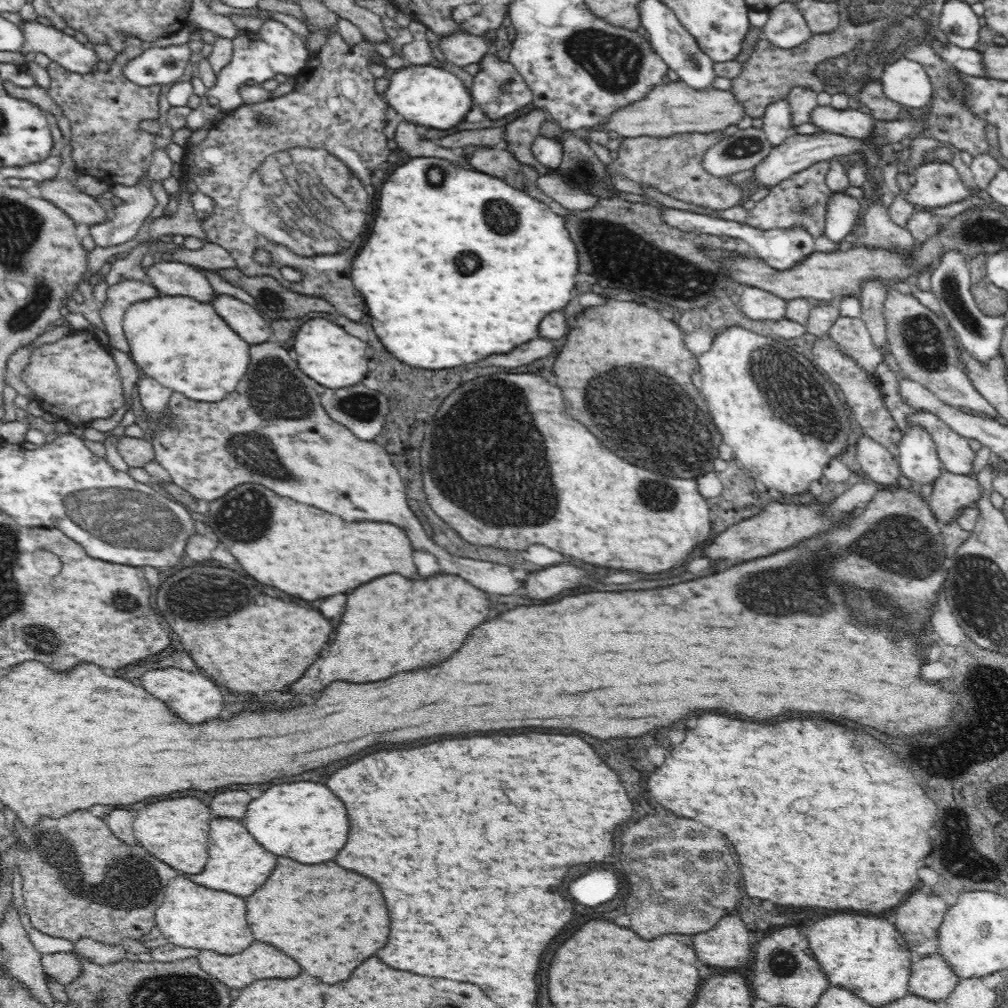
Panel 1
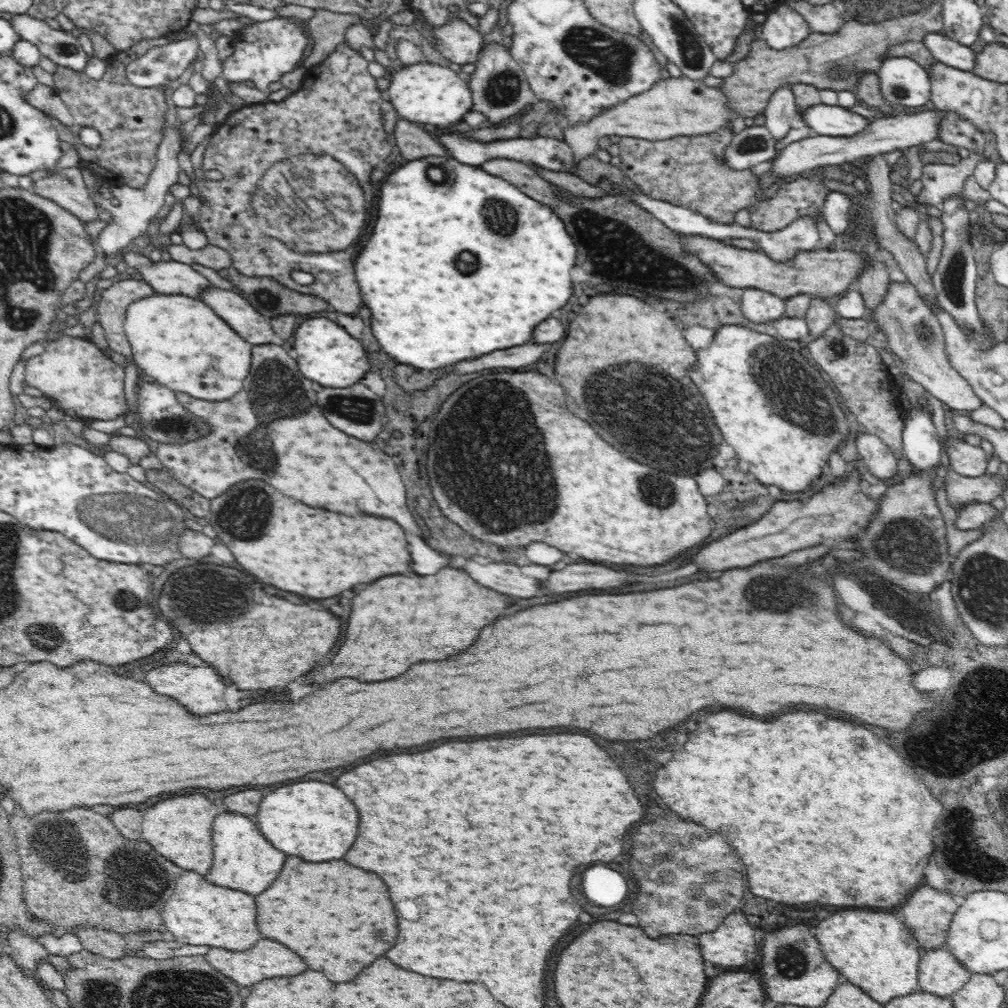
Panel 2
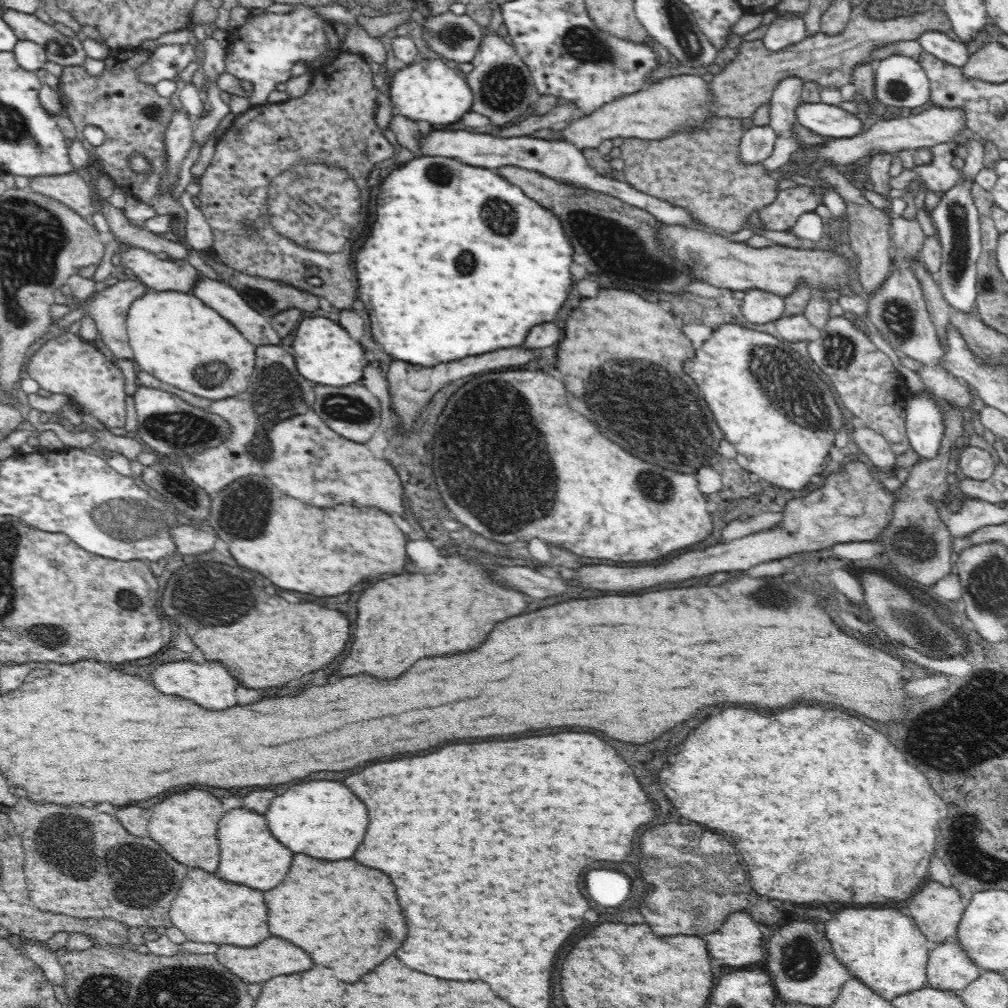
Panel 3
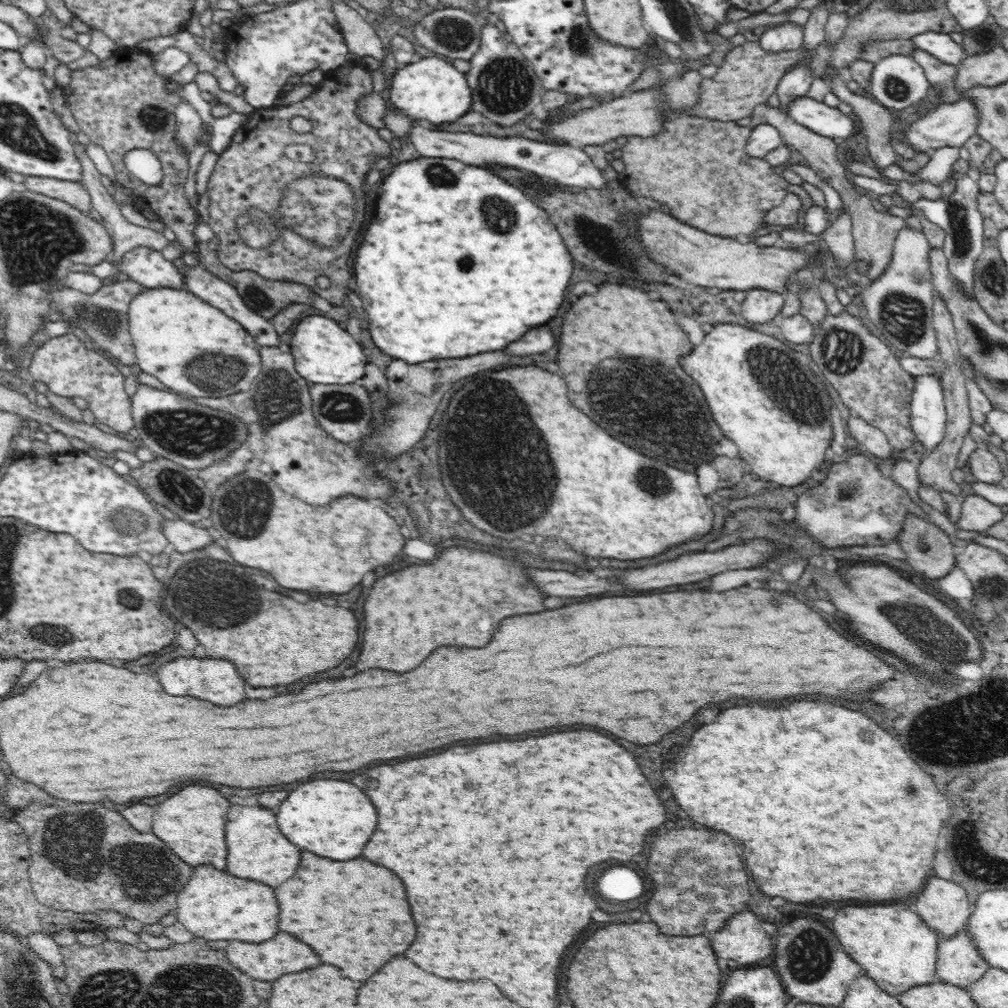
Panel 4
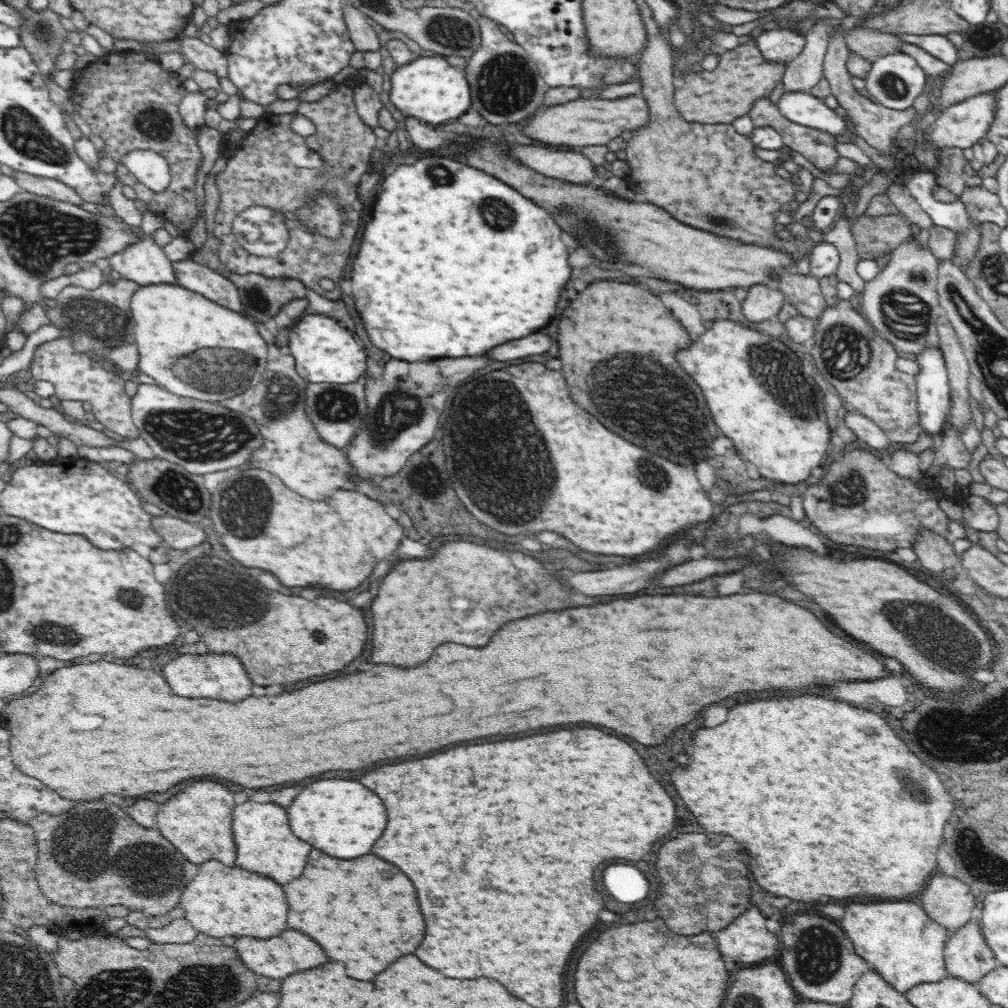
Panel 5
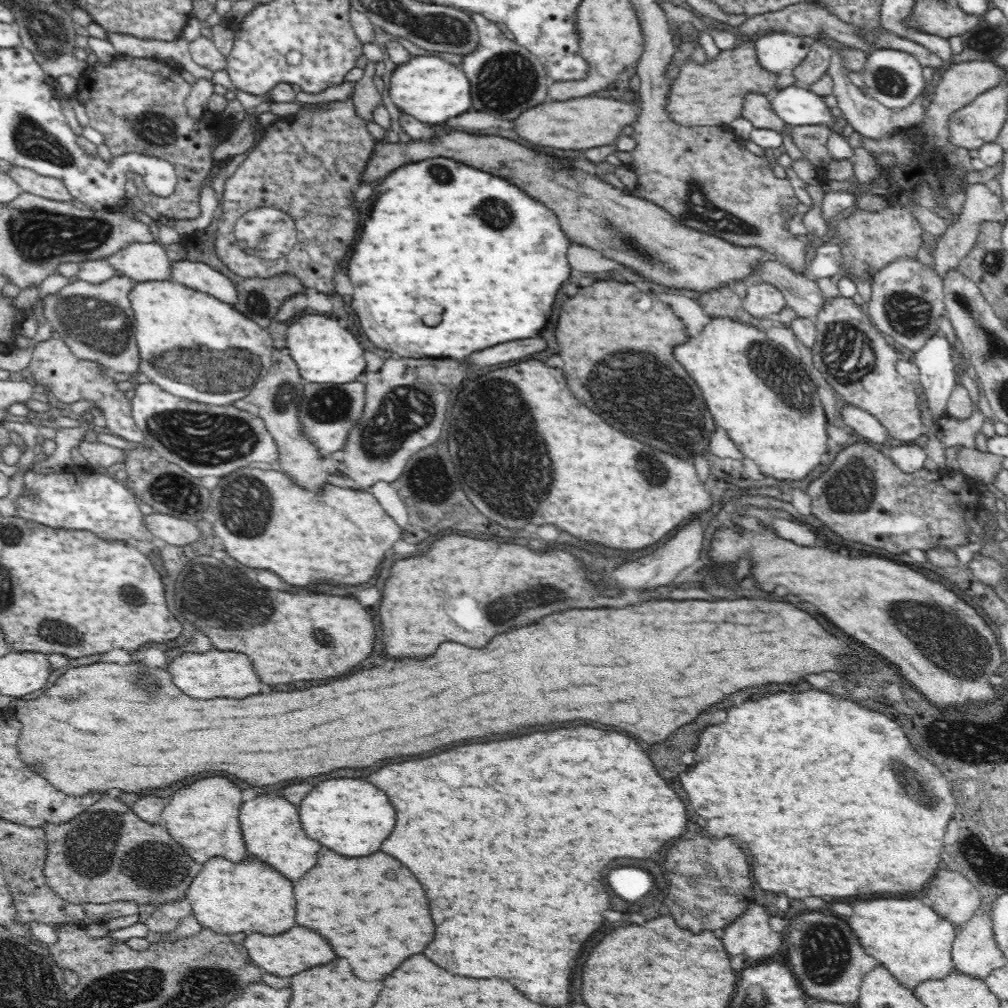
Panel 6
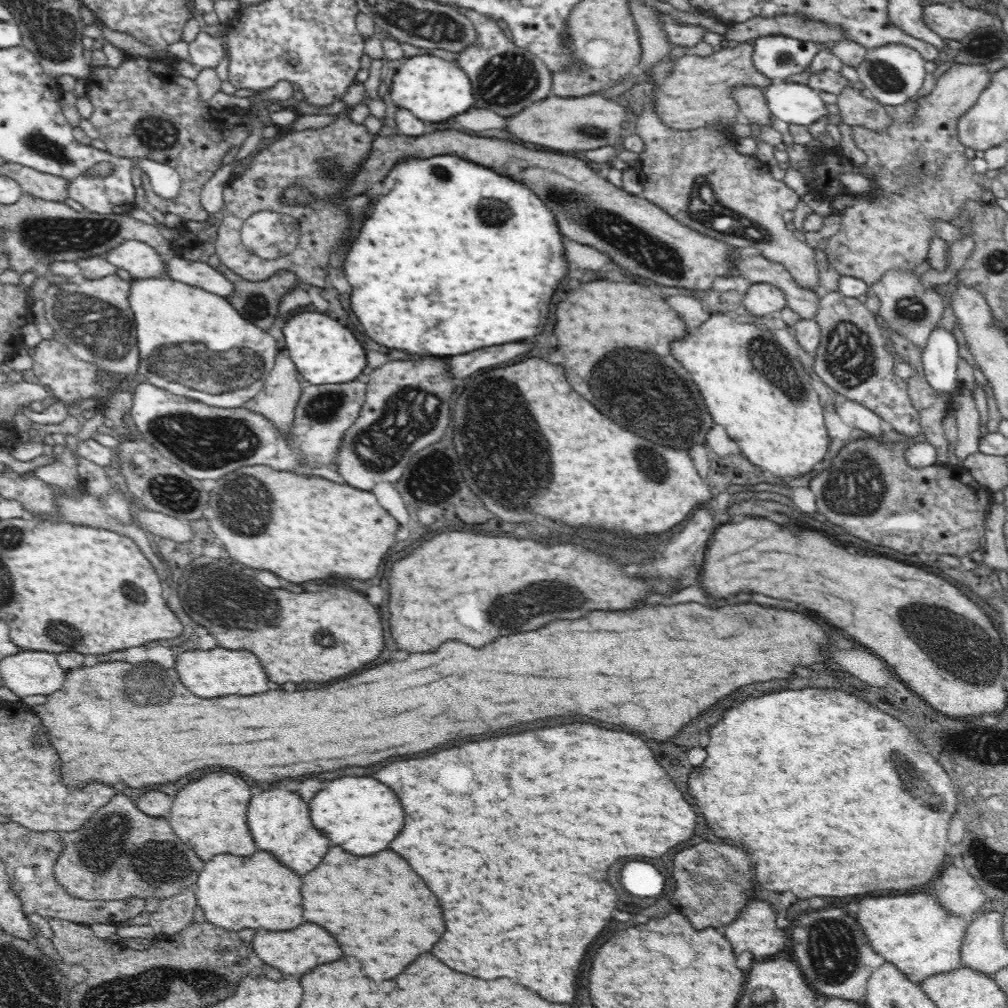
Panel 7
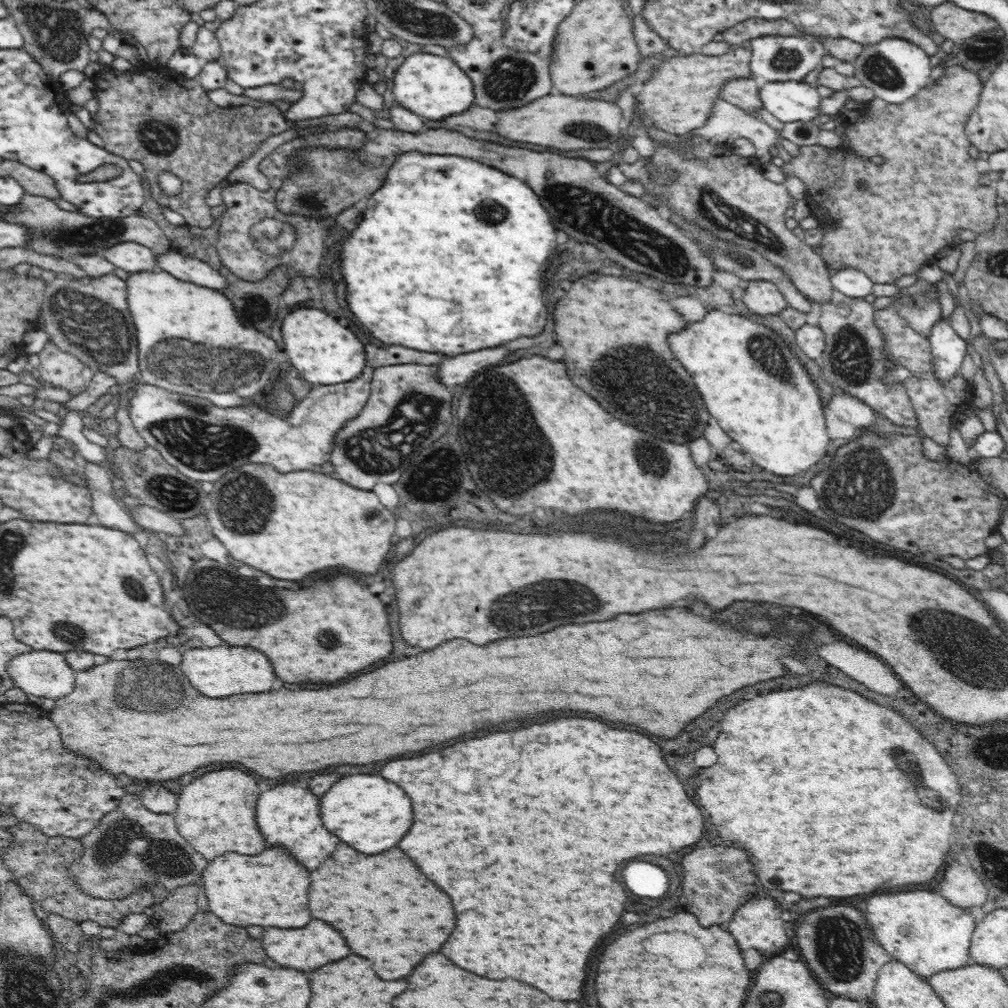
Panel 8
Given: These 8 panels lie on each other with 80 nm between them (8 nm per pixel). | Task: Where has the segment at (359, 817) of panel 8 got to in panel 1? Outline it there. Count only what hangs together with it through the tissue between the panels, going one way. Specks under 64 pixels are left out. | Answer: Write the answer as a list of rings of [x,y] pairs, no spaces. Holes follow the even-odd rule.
[[[294,782],[268,788],[248,806],[244,822],[266,850],[302,864],[332,860],[332,854],[344,846],[344,834],[348,834],[348,826],[344,826],[344,806],[340,806],[318,782]]]

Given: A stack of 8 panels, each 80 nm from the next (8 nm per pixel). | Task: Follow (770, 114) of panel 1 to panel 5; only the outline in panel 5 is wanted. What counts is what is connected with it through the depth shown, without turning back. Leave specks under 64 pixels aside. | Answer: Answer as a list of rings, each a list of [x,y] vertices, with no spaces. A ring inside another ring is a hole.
[[[816,19],[814,24],[807,28],[802,34],[805,36],[804,51],[795,59],[787,64],[783,80],[784,92],[808,92],[823,77],[824,60],[827,54],[829,35],[827,34],[826,20]]]

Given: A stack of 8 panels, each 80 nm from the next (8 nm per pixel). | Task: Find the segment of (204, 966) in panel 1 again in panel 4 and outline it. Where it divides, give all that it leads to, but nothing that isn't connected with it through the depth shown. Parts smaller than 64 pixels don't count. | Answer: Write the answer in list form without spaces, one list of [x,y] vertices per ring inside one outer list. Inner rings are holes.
[[[276,934],[272,940],[261,943],[229,941],[225,951],[225,958],[228,958],[229,965],[236,966],[242,974],[246,974],[253,980],[266,982],[276,980],[282,974],[292,974],[292,972],[300,972],[300,970],[322,964],[316,958],[316,954],[312,954],[312,950],[304,946],[304,942],[300,942],[298,938],[288,938],[288,934]]]

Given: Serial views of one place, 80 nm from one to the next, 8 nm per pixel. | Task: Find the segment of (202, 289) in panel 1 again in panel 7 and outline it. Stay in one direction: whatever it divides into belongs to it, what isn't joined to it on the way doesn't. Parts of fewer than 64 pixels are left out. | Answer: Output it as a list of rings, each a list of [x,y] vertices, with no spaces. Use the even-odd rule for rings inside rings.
[[[123,242],[104,257],[116,269],[128,271],[136,280],[166,277],[166,258],[145,242]]]

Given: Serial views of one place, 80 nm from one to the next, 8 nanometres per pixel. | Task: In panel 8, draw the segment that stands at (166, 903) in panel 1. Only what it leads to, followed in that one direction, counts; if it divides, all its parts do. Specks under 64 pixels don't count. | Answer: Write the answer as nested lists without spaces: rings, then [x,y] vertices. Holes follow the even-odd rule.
[[[267,846],[260,854],[252,856],[224,853],[209,861],[201,872],[200,880],[203,881],[211,912],[224,922],[238,927],[296,928],[306,926],[312,920],[308,914],[310,872],[304,870],[304,866],[296,866],[284,850],[272,848],[274,846]]]

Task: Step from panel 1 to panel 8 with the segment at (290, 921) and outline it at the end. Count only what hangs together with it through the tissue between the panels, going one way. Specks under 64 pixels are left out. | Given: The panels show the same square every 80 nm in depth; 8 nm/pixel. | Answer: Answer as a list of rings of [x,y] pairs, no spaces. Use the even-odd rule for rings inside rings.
[[[340,842],[336,852],[312,872],[310,880],[312,916],[340,930],[352,952],[368,958],[384,980],[412,974],[424,956],[440,950],[456,926],[448,896],[436,890],[400,848],[366,856]]]

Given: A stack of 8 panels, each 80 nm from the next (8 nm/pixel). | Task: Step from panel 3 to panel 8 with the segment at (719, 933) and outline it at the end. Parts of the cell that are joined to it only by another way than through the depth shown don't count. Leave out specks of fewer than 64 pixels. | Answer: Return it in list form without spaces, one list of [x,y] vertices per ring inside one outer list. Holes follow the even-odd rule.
[[[756,896],[745,902],[732,922],[724,926],[742,950],[756,948],[771,957],[772,952],[780,953],[788,944],[783,918],[785,910],[786,906],[780,906],[773,897]]]

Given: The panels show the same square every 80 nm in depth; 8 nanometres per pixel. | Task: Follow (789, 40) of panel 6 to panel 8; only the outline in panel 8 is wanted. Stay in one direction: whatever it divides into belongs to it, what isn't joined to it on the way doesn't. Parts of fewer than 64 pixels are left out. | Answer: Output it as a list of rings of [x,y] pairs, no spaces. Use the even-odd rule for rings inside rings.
[[[764,35],[750,39],[752,47],[750,60],[750,71],[754,78],[761,82],[788,82],[802,81],[822,63],[827,51],[824,49],[823,41],[818,39],[790,35]]]

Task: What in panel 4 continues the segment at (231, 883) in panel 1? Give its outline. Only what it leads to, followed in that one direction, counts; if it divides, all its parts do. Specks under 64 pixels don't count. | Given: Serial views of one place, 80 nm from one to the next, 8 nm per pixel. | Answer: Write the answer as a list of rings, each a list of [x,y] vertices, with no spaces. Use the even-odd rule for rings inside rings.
[[[232,806],[228,810],[228,822],[226,822],[225,840],[225,868],[230,875],[240,876],[242,880],[250,878],[256,882],[264,882],[272,888],[280,886],[292,874],[296,874],[296,866],[300,866],[300,854],[302,850],[296,850],[276,830],[276,812],[262,808],[262,806]]]

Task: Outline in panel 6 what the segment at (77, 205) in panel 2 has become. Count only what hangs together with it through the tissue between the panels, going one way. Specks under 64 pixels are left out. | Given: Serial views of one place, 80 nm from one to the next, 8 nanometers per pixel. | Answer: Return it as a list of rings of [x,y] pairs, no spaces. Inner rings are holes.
[[[12,166],[7,174],[19,184],[23,192],[58,202],[70,202],[74,200],[64,181],[60,179],[45,177],[30,169],[20,168],[20,166]]]

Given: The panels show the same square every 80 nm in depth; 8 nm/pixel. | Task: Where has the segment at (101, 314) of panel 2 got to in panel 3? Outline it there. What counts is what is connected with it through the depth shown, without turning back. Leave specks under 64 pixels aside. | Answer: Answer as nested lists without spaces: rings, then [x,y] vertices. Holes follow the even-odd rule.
[[[130,277],[127,280],[114,280],[108,286],[90,297],[84,305],[85,316],[90,316],[96,323],[98,330],[97,337],[101,337],[102,342],[108,350],[114,354],[115,358],[133,361],[133,350],[131,349],[126,330],[126,319],[130,305],[140,297],[143,297],[150,289],[136,278]]]

